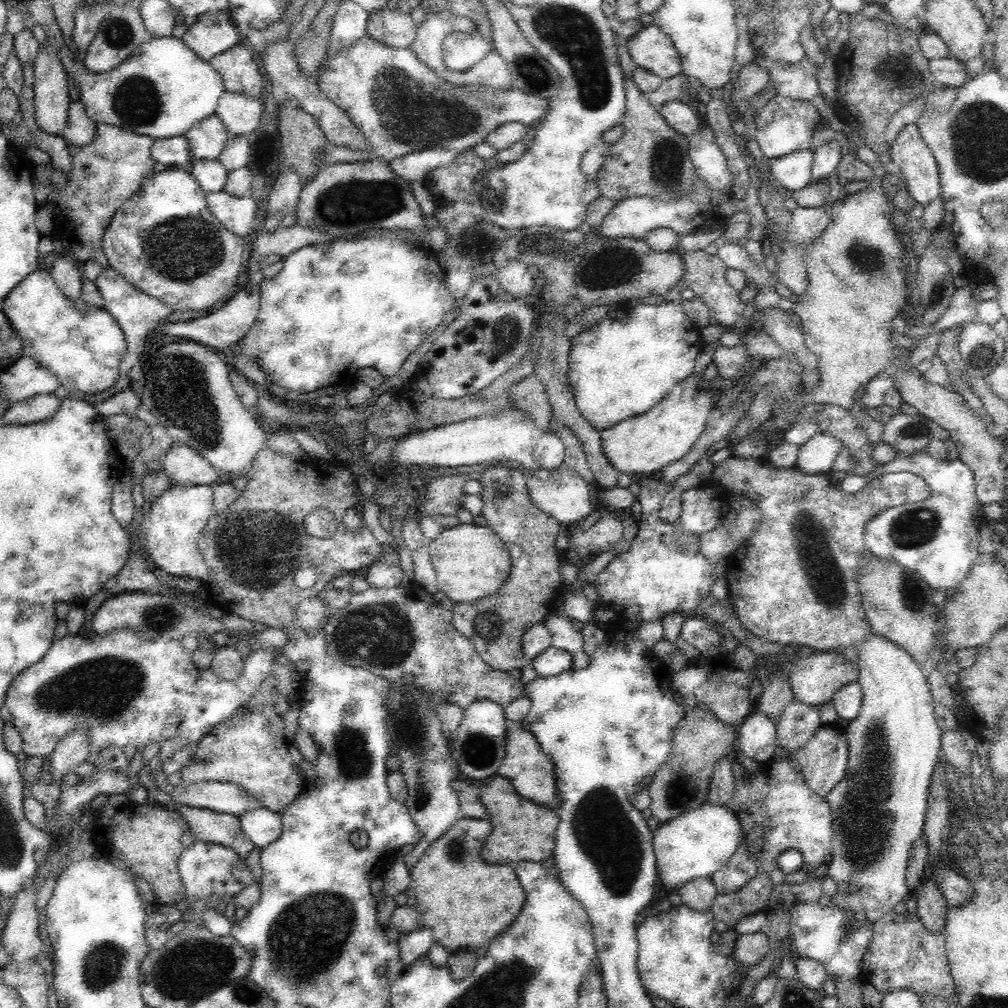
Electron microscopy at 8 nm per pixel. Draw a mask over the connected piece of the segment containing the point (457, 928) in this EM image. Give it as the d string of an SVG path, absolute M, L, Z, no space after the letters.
M460 817L444 836L430 842L418 864L410 868L411 883L406 890L407 906L418 912L418 924L422 928L432 928L434 940L448 950L470 948L470 951L484 956L490 940L498 936L502 930L506 930L524 906L526 892L518 882L516 872L508 864L488 864L480 856L482 842L490 836L490 832L492 832L490 820Z

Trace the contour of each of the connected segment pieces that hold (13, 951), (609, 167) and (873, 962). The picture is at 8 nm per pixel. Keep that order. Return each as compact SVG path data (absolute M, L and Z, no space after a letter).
M33 881L26 882L23 885L22 890L16 892L14 907L11 914L8 915L3 933L1 934L1 946L12 957L12 961L16 965L27 964L38 954L46 956L43 935L38 931L37 891L34 888Z
M625 75L624 88L625 113L620 120L624 132L620 140L610 145L602 168L594 176L599 194L615 202L641 196L672 200L695 195L698 176L689 158L688 137L668 125L632 77Z
M890 910L872 923L873 937L864 953L861 979L876 990L888 994L909 990L918 995L932 995L946 999L951 1006L957 1001L956 983L947 962L946 937L943 932L932 932L925 927L917 910Z

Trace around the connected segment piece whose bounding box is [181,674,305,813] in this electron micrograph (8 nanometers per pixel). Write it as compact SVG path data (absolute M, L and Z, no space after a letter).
M268 675L247 703L197 742L192 760L181 770L181 782L234 783L252 799L258 799L262 806L279 813L292 804L300 794L305 778L289 756L290 741L284 735L282 716L274 703L276 696L283 692L274 676Z

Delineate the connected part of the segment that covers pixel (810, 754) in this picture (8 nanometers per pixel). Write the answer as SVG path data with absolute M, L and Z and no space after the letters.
M824 723L800 750L788 758L798 762L800 772L812 791L818 796L825 797L846 774L848 762L846 730L836 727L834 724Z

